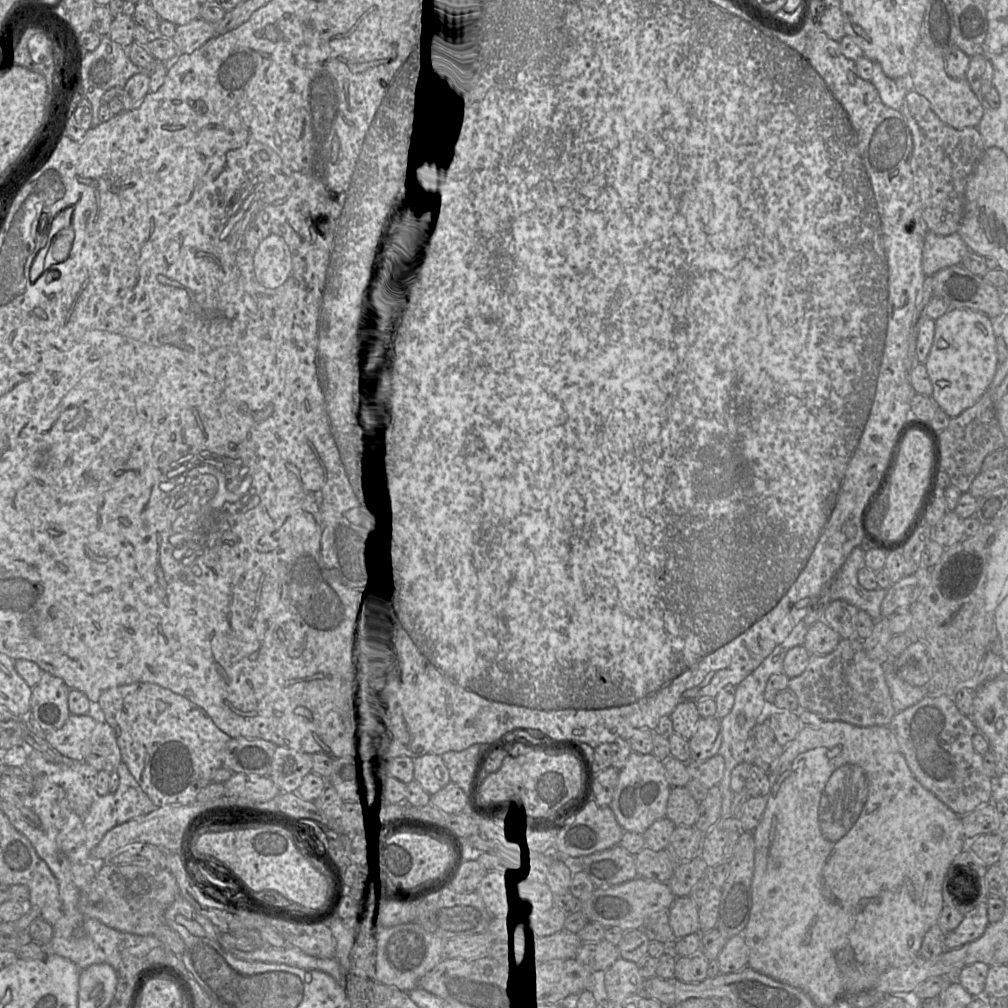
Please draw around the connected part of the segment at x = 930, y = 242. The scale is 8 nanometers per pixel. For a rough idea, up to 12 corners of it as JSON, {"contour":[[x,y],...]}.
{"contour":[[928,231],[923,270],[933,277],[969,251],[958,233]]}

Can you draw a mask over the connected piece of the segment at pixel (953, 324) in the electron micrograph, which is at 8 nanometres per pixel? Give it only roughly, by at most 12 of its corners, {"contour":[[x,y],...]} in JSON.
{"contour":[[953,308],[935,320],[924,365],[951,418],[999,365],[992,318]]}

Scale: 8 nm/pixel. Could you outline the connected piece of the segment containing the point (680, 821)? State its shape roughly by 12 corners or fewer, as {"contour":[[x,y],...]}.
{"contour":[[672,787],[666,818],[695,826],[699,803],[686,787]]}

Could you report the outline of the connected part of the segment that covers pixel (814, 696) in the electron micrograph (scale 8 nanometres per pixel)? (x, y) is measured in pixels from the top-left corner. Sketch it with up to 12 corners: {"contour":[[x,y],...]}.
{"contour":[[858,638],[810,656],[789,680],[824,721],[887,727],[883,666]]}

